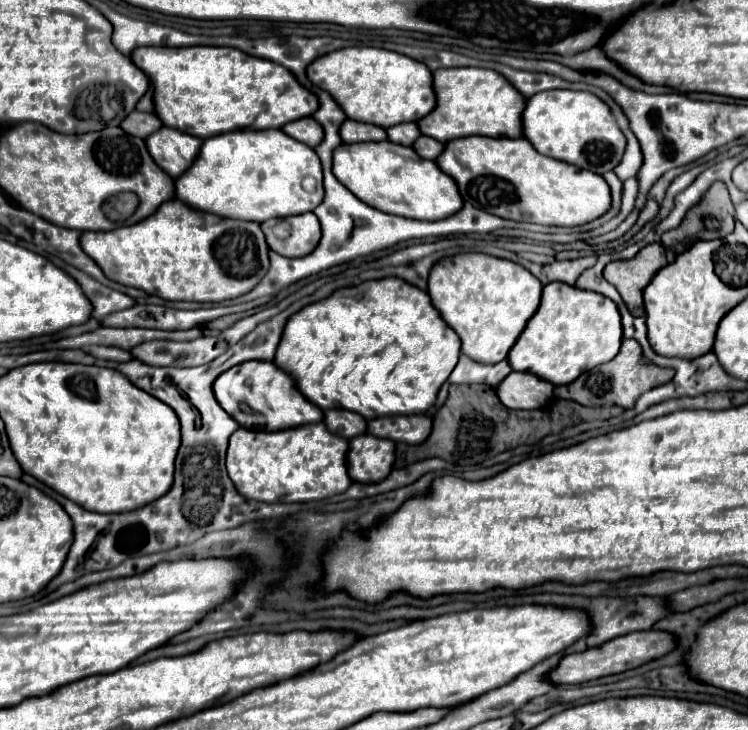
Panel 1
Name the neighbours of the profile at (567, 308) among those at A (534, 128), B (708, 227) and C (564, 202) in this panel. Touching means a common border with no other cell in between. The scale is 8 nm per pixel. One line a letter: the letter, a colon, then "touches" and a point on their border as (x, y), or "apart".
A: apart
B: apart
C: apart

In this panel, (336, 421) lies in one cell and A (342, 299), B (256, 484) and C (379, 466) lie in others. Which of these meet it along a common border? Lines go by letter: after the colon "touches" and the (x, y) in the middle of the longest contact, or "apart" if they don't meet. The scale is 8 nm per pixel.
A: touches (348, 410)
B: touches (334, 433)
C: touches (358, 435)

